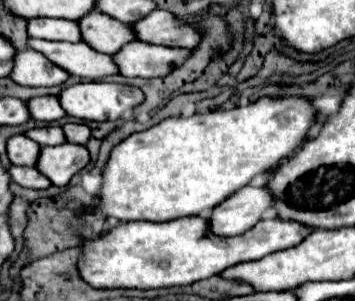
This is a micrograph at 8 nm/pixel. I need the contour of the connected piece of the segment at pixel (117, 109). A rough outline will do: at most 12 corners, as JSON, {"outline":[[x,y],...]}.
{"outline":[[90,81],[62,89],[70,117],[116,121],[140,105],[136,87]]}

